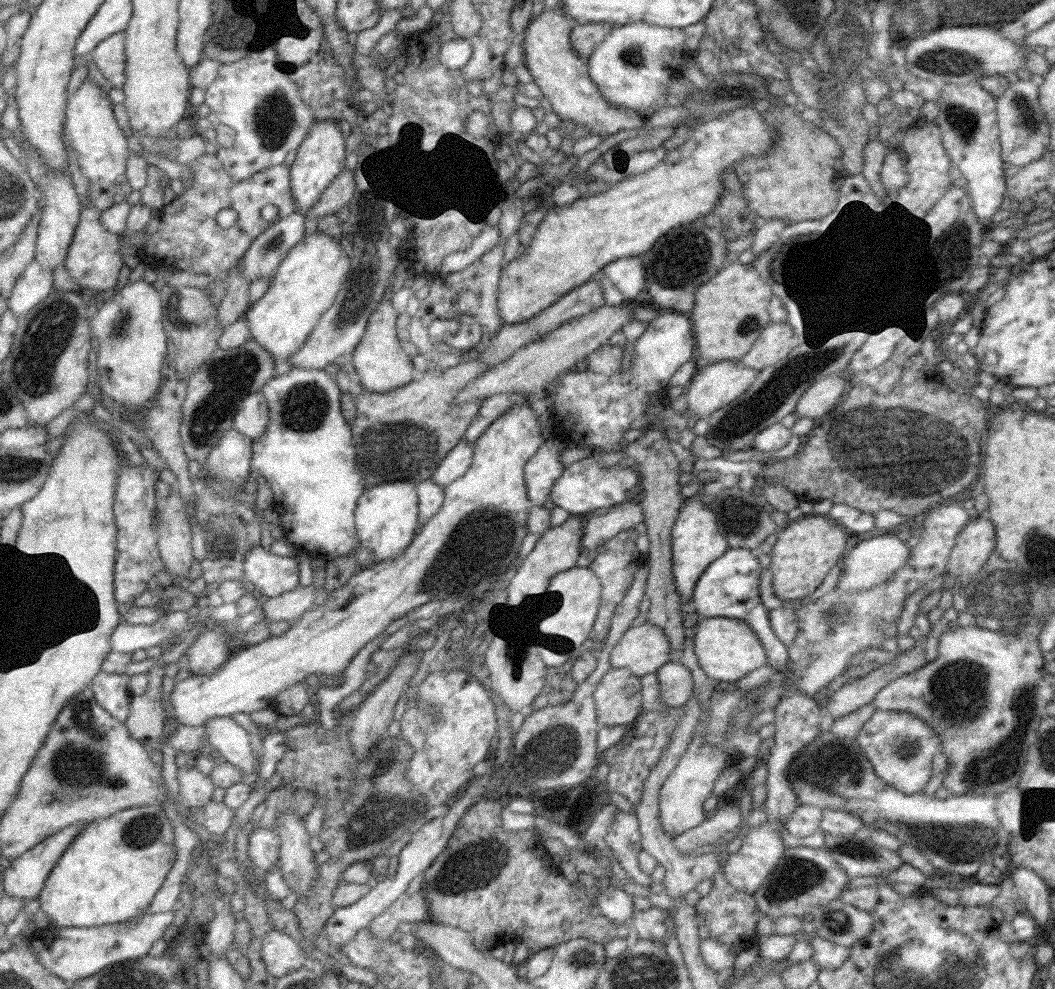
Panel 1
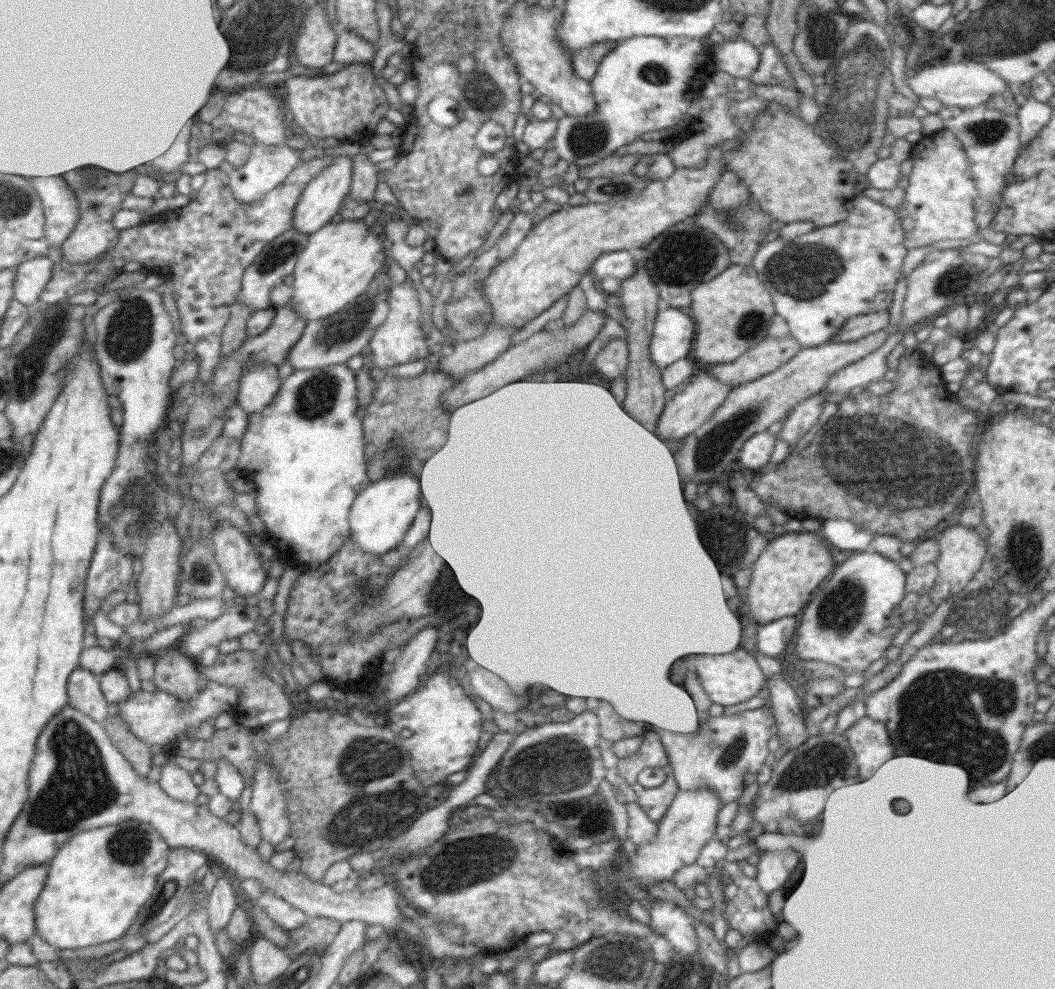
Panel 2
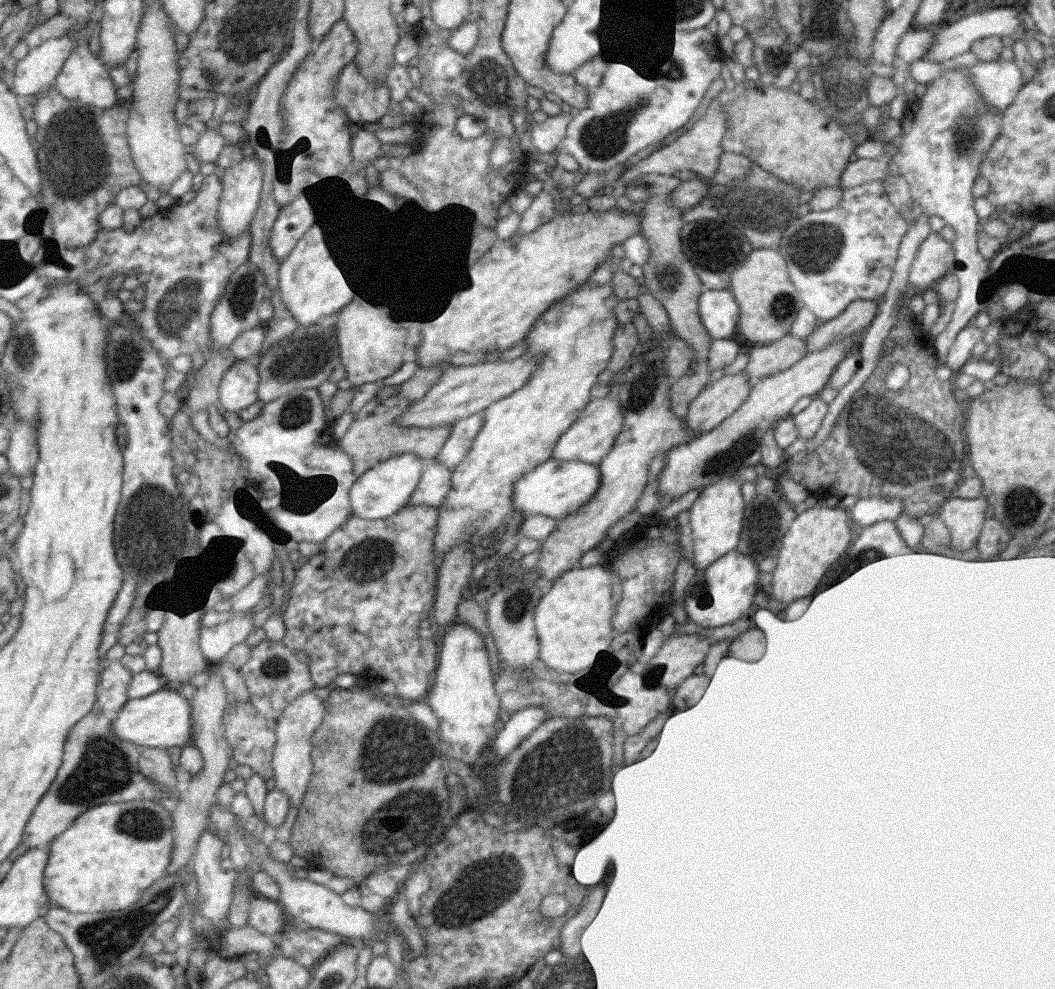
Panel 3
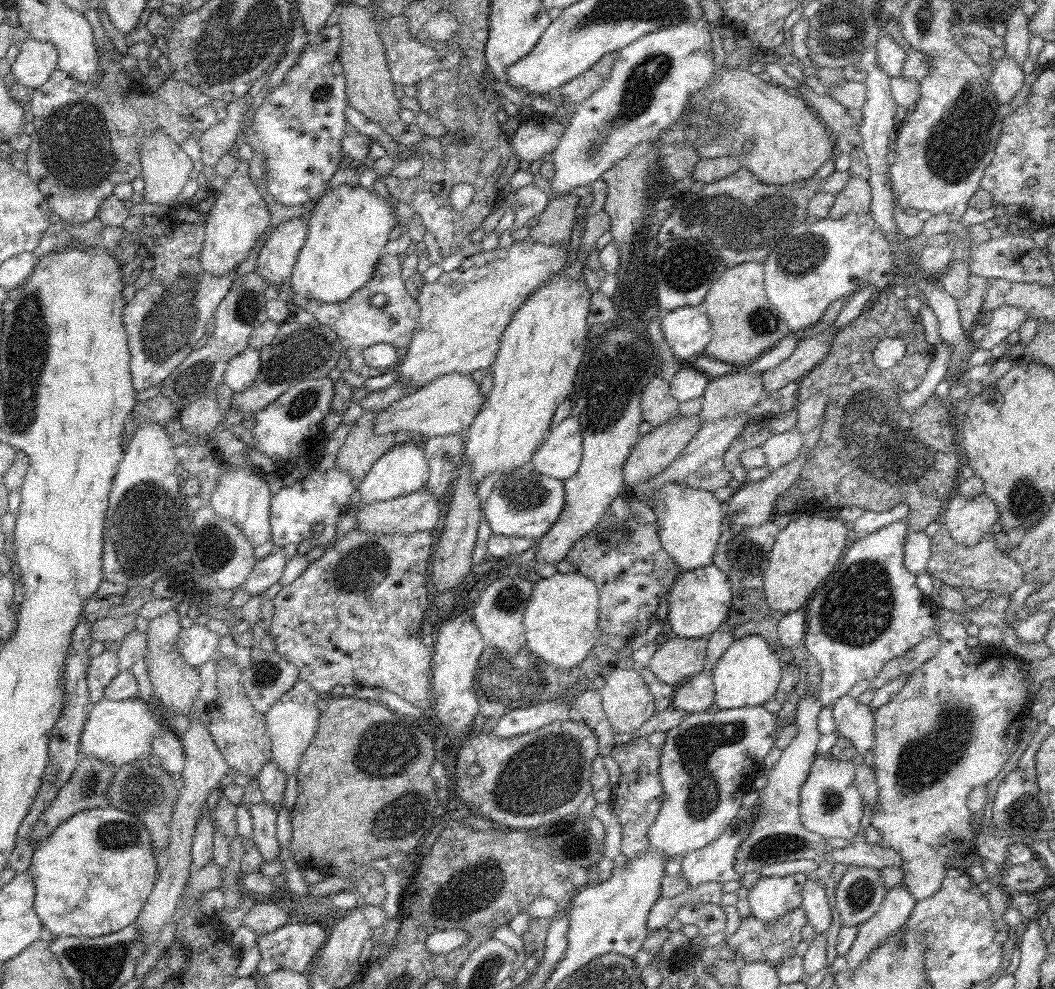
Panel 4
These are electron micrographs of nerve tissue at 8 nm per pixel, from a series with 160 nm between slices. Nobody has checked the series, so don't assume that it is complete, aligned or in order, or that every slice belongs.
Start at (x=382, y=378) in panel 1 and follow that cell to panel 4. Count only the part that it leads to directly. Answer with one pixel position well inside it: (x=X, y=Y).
(x=358, y=324)

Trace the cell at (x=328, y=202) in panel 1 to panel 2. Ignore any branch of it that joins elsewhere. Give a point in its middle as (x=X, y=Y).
(x=364, y=180)

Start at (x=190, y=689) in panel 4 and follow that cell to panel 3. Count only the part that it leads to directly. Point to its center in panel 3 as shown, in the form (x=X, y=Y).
(x=181, y=638)

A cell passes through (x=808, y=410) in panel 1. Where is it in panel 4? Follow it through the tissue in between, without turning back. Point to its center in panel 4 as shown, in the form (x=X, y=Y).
(x=779, y=450)

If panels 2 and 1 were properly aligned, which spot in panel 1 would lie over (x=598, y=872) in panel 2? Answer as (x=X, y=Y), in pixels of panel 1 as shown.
(x=568, y=873)

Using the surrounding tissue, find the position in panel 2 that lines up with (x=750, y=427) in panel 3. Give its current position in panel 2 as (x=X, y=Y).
(x=707, y=449)

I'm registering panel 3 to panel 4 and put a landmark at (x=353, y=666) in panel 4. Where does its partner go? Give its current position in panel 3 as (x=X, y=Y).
(x=361, y=660)

